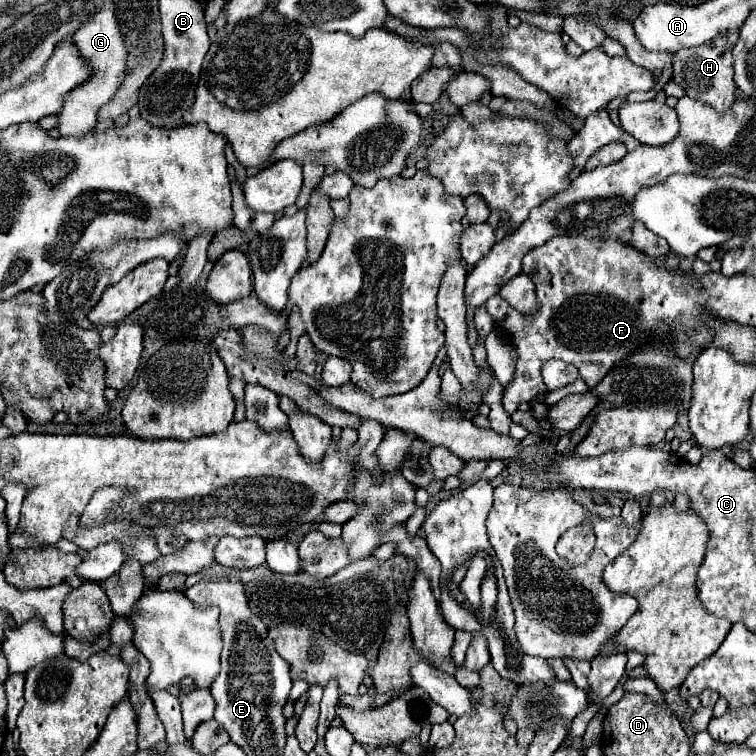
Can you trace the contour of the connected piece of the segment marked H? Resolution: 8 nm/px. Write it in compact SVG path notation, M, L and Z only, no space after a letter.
M718 34L710 42L694 48L684 48L674 54L672 80L686 90L686 96L710 104L714 110L728 110L734 102L734 70L732 70L732 48L726 34Z

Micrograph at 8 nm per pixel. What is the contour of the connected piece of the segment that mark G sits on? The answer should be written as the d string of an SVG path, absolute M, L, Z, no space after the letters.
M104 4L102 10L98 10L90 20L86 20L72 36L76 48L80 50L82 58L90 62L94 74L92 78L80 86L80 90L74 90L72 94L68 94L68 98L64 98L64 110L60 110L58 120L58 132L60 136L76 136L82 138L86 132L90 132L96 126L96 112L102 104L106 104L112 94L120 88L120 84L124 82L124 74L126 74L126 44L124 44L124 36L120 32L118 26L118 18L116 18L116 6L114 4Z

